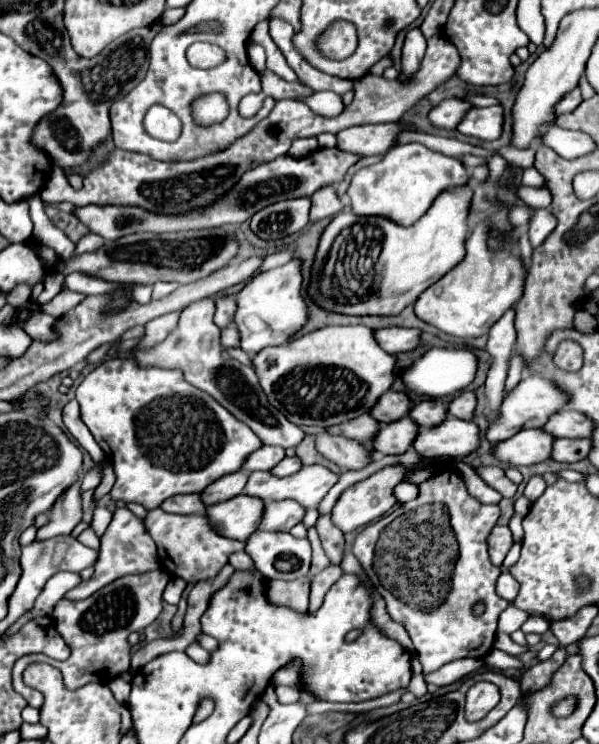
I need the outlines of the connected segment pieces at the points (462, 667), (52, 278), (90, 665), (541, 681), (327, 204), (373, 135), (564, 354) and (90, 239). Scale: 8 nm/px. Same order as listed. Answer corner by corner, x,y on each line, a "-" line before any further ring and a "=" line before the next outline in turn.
457,659
453,663
447,663
443,665
441,669
425,675
425,683
433,683
433,685
449,685
449,683
455,683
457,679
477,671
483,667
483,661
481,659
=
47,273
45,281
43,281
43,293
37,297
37,303
43,305
47,301
51,301
51,297
55,297
55,293
59,293
59,287
63,287
63,275
55,275
55,273
=
157,569
143,575
121,577
113,581
111,585
105,585
103,589
99,589
97,593
93,593
81,603
67,603
67,599
59,601
53,611
53,621
55,621
55,629
61,633
61,637
69,645
71,657
67,661
55,661
49,657
33,657
33,653
23,655
13,667
13,689
19,695
23,695
31,707
39,709
43,705
43,693
27,687
21,679
23,669
31,661
43,661
57,667
63,673
63,683
67,689
79,689
91,681
107,683
121,671
127,671
131,661
127,635
131,631
145,629
157,619
157,615
161,613
161,593
165,585
169,583
169,579
171,575
167,571
=
561,645
561,647
553,653
553,657
551,657
549,661
539,663
539,665
527,669
527,671
523,673
523,679
521,679
521,683
523,683
523,693
531,693
531,691
537,691
537,689
541,689
543,685
547,685
547,681
551,679
551,673
555,673
555,669
559,669
559,665
563,665
563,661
565,661
565,647
=
325,185
323,189
317,189
311,195
311,223
321,221
325,217
335,217
343,209
343,203
337,195
337,189
333,185
=
359,125
351,129
343,129
337,133
337,147
347,153
355,153
361,157
387,153
393,147
393,141
399,131
407,129
405,125
=
559,345
553,361
565,371
577,371
583,366
583,349
579,345
=
87,233
83,235
79,241
77,241
77,247
75,247
75,255
83,255
83,253
95,253
103,247
105,239
97,233

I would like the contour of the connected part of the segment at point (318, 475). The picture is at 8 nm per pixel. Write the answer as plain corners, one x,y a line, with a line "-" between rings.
303,465
289,477
271,477
267,471
251,473
245,485
247,495
261,497
263,501
293,499
305,509
319,507
327,491
339,481
339,475
323,465

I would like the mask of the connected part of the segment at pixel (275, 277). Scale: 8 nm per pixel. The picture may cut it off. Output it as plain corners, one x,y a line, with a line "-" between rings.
291,259
289,263
263,271
255,275
237,293
237,311
233,323
241,335
241,349
255,355
259,349
271,345
283,345
291,335
295,335
309,321
309,309
301,295
301,259

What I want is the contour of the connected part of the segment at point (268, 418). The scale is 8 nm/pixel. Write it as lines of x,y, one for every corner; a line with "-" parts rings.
211,297
195,301
181,311
177,329
159,345
147,351
137,351
133,357
141,365
155,365
165,369
183,369
185,379
197,389
209,393
219,405
223,405
235,419
245,423
263,443
279,445
283,449
295,447
303,439
303,431
297,425
291,425
283,413
269,405
263,389
257,383
255,371
239,361
225,361
223,347
219,343
219,327
213,323
215,303

